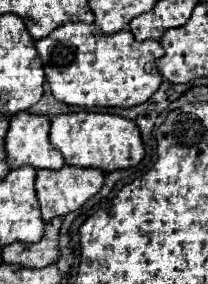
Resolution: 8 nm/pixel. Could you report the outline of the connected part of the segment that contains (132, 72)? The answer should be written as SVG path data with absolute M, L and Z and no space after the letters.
M82 21L66 23L58 29L54 29L48 37L36 41L36 49L40 53L40 59L44 63L46 81L50 83L52 95L66 103L76 107L136 107L140 103L146 103L160 87L162 77L156 69L156 59L164 55L164 49L158 41L136 41L130 31L118 31L112 35L100 33L100 29Z

